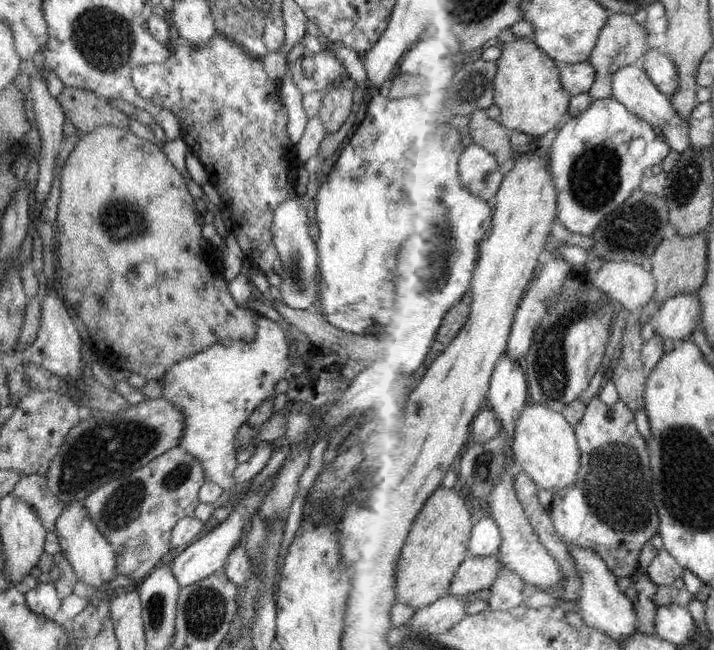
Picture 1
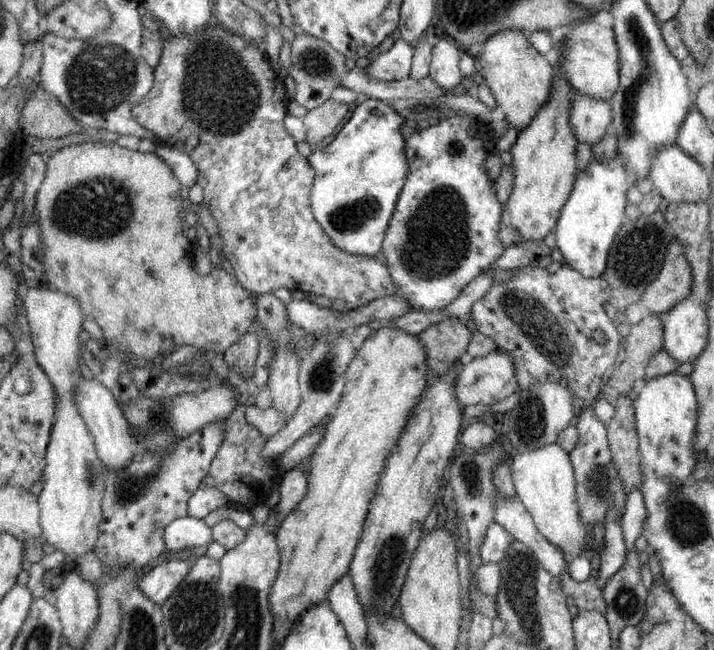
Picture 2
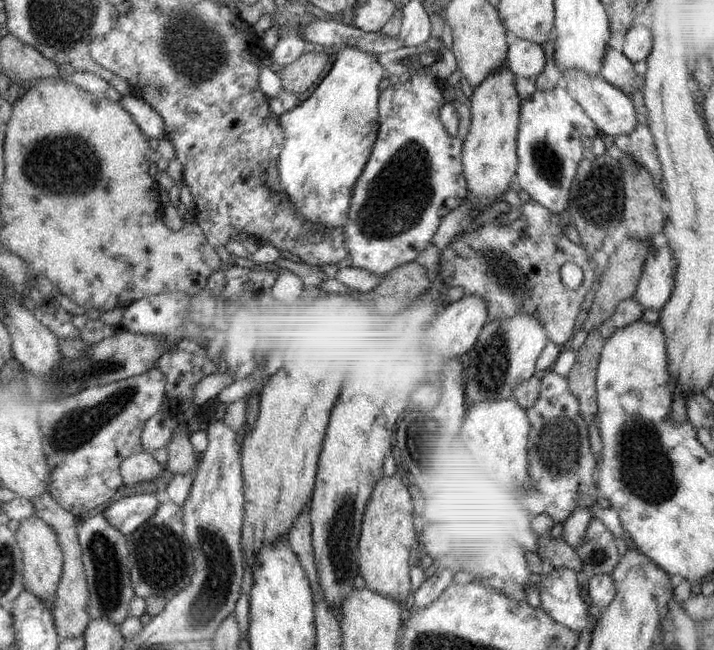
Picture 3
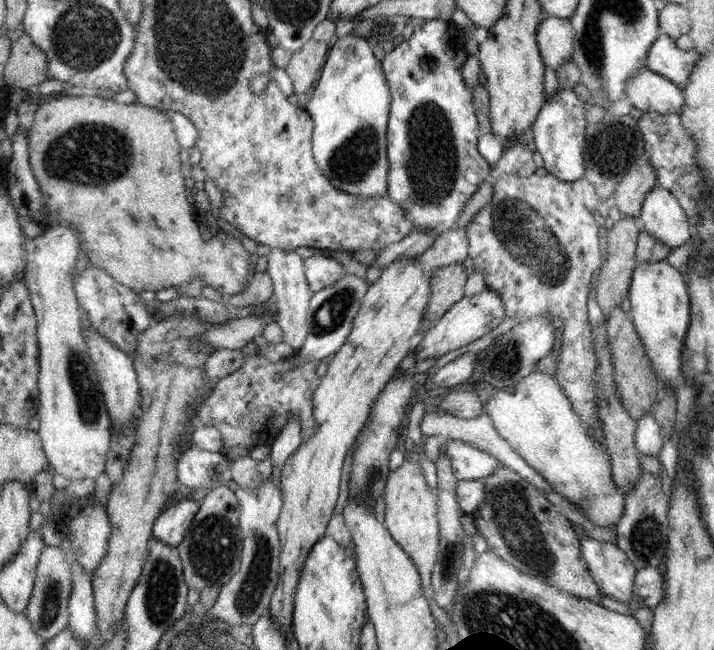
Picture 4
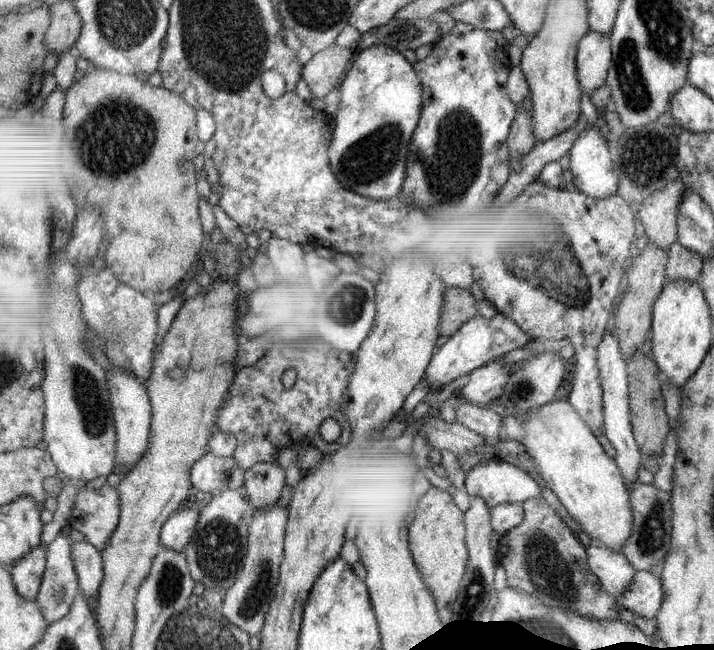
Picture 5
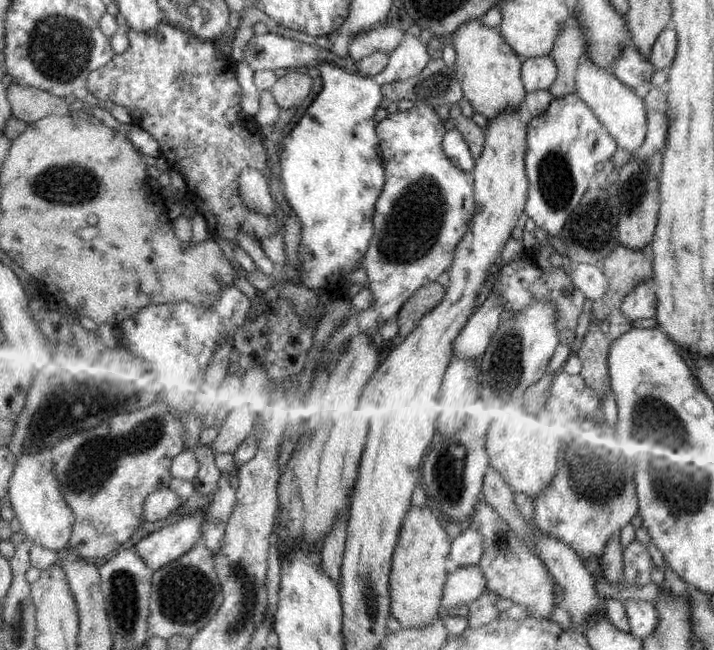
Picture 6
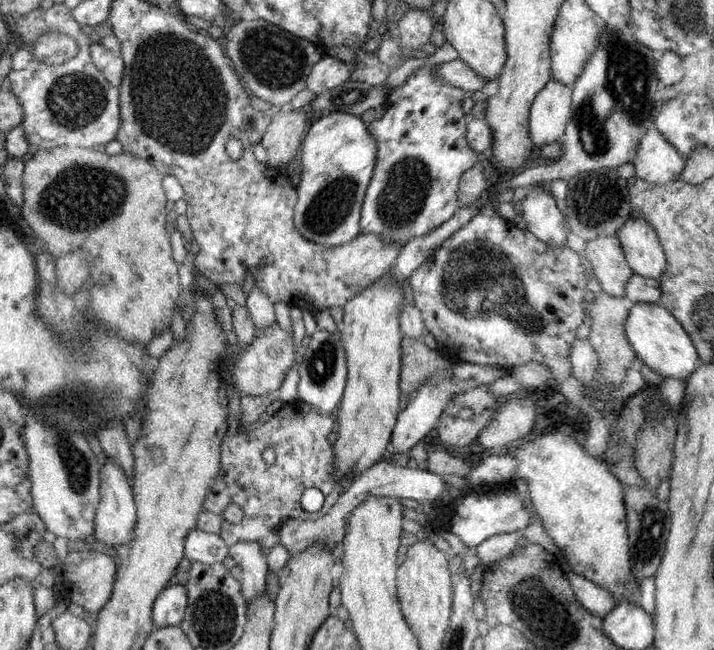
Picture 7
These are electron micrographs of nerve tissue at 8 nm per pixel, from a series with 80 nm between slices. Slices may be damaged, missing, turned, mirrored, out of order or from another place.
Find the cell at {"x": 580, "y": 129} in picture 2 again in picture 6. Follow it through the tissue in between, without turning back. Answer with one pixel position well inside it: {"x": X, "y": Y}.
{"x": 540, "y": 74}

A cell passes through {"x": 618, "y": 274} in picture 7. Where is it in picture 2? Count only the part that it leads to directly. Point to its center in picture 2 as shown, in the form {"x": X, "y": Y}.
{"x": 673, "y": 285}

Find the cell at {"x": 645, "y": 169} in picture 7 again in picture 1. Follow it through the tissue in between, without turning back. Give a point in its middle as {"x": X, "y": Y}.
{"x": 631, "y": 85}

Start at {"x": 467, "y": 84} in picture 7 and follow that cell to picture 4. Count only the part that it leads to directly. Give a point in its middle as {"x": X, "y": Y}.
{"x": 436, "y": 4}

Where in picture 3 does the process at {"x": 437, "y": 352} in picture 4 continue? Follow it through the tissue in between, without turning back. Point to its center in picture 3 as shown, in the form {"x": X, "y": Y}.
{"x": 453, "y": 334}

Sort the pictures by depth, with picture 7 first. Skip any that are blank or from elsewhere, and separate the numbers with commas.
7, 5, 4, 2, 3, 6, 1

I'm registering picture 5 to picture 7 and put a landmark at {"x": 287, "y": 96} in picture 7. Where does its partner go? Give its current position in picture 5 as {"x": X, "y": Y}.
{"x": 330, "y": 36}

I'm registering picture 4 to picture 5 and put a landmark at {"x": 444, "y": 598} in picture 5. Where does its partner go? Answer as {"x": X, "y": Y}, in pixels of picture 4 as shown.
{"x": 422, "y": 566}

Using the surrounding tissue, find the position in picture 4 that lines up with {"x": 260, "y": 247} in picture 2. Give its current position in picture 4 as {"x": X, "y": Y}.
{"x": 268, "y": 209}

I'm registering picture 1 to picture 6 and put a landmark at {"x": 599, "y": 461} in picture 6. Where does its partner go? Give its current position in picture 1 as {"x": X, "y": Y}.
{"x": 620, "y": 485}

